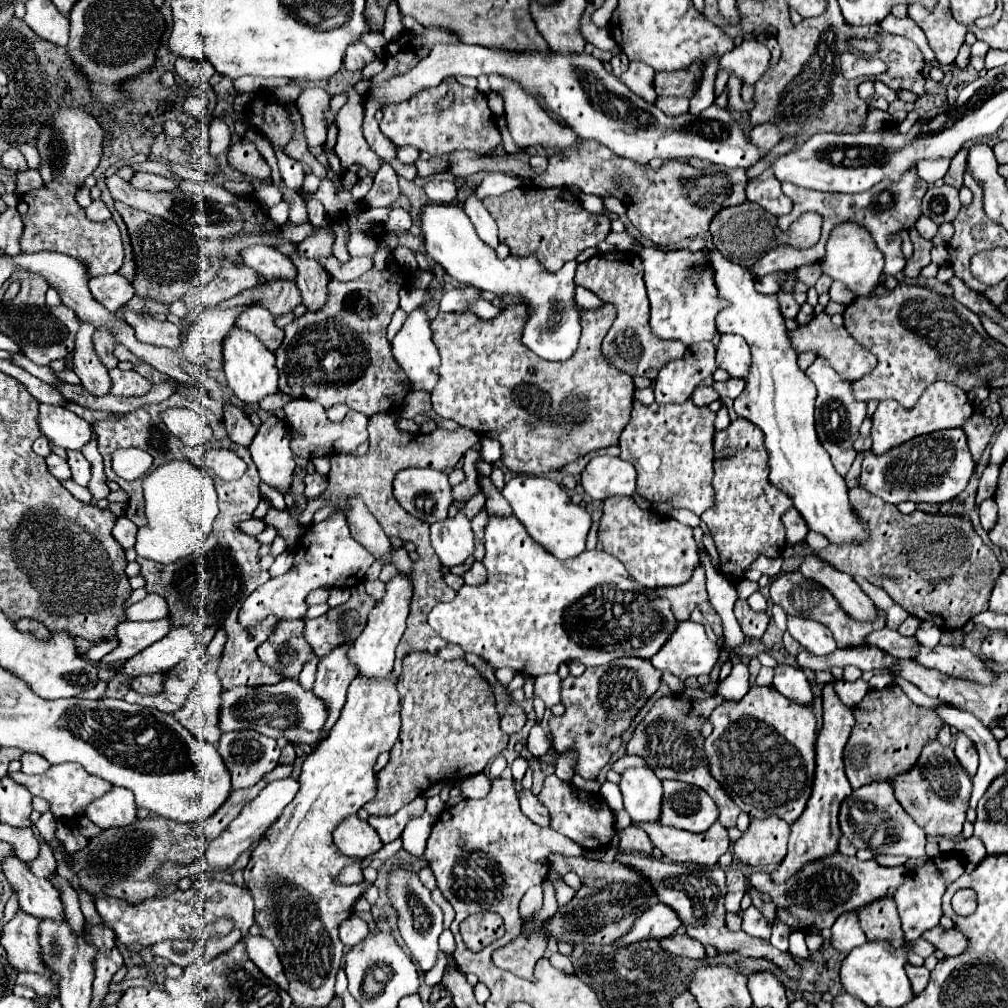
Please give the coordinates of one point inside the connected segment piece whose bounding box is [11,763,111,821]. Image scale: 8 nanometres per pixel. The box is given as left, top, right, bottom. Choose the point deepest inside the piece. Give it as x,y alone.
68,787

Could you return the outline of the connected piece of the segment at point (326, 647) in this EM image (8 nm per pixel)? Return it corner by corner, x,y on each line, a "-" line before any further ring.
357,585
351,589
351,599
345,605
329,609
315,621
305,619
305,639
319,657
339,645
355,641
361,635
361,629
365,629
365,621
375,601
363,591
363,585

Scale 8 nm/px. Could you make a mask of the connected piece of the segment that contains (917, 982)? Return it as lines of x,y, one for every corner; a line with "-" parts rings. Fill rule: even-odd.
913,967
913,973
909,973
909,977
911,977
909,981
911,981
913,993
919,995
925,989
927,981
929,981
929,969
925,969
925,967

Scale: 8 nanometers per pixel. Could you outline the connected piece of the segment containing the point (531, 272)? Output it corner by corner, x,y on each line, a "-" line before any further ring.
443,203
423,205
421,211
419,211
419,227
421,227
423,237
425,237
425,251
427,251
427,255
435,263
439,263
453,279
457,279
459,283
475,285
481,291
493,291
495,295
519,295
519,297
523,297
529,303
533,313
531,313
529,321
525,323
523,343
533,353
537,353
543,359
549,359
549,361
565,361
565,359
569,359
577,351
579,333
581,333
579,309
577,309
577,305
573,301
573,289
575,289
573,275
575,275
575,269
579,265
577,261
565,263
557,273
547,273
545,269
541,269
541,265
539,265
539,261
535,257
507,257
505,261
499,261
495,251
477,237
477,233
473,229
467,213
463,211
463,207
453,205
453,203
451,205
443,205

